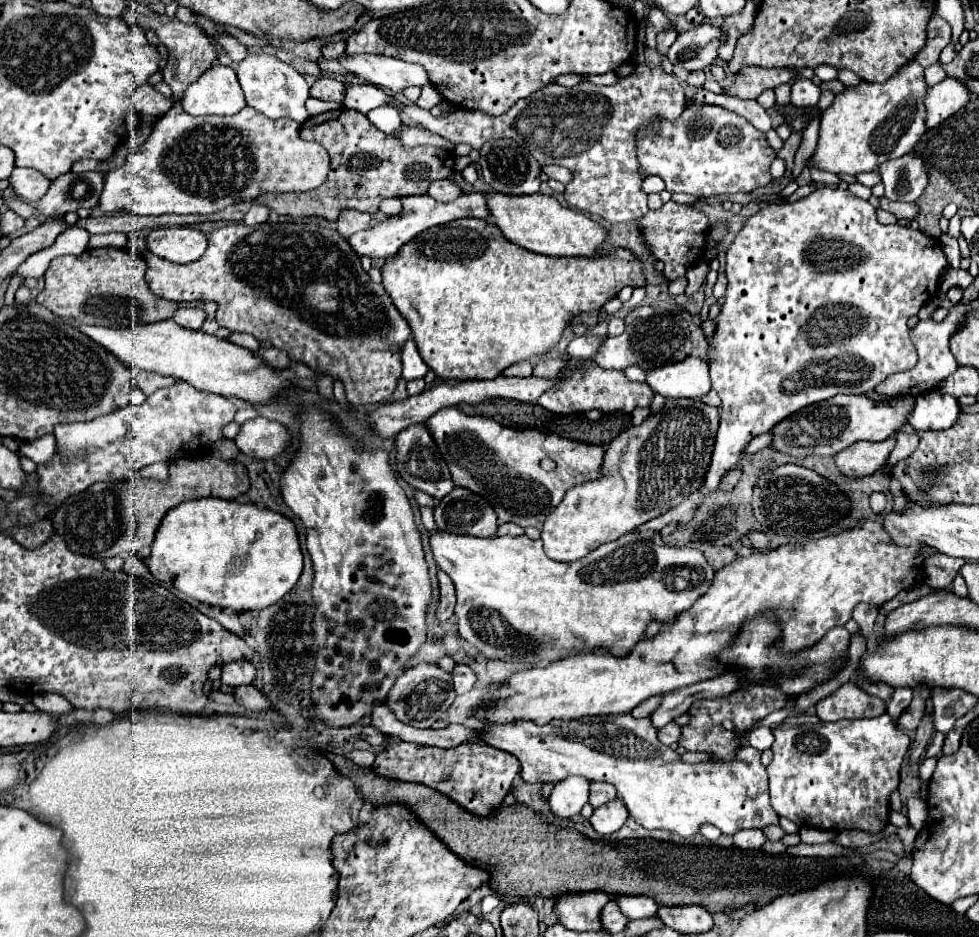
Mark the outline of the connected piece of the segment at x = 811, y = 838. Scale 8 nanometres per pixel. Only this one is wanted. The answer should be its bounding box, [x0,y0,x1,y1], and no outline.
[799,827,837,843]

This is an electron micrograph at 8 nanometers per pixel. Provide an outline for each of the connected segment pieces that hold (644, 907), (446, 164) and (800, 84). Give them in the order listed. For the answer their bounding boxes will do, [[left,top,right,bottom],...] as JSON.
[[613,895,657,919],[255,109,455,221],[791,77,821,107]]

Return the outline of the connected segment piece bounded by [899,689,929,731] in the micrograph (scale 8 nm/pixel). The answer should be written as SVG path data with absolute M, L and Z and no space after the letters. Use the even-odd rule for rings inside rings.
M917 689L913 691L913 701L909 705L909 709L905 709L905 713L899 717L899 727L905 731L915 731L923 719L925 713L925 701L929 697L927 689Z

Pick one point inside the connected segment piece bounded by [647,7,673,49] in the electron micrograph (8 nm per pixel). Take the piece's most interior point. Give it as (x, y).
(659, 21)

